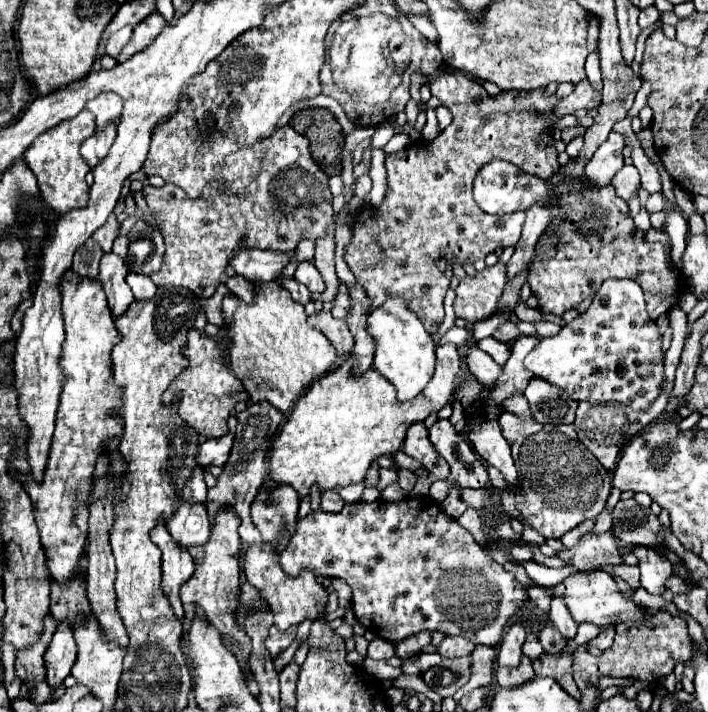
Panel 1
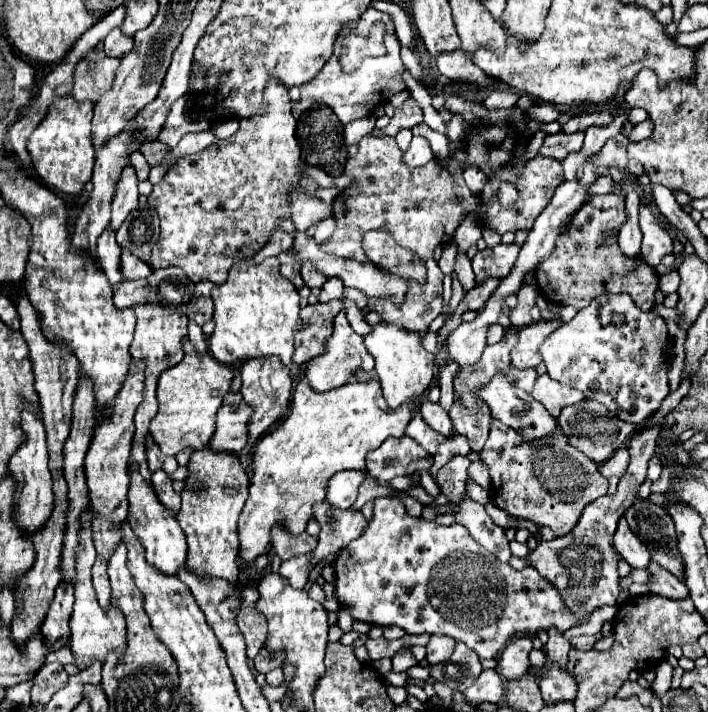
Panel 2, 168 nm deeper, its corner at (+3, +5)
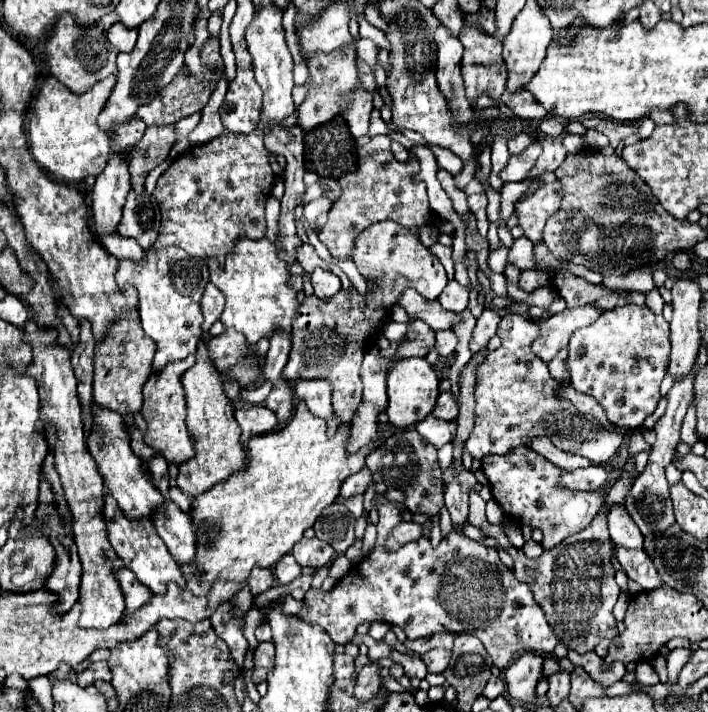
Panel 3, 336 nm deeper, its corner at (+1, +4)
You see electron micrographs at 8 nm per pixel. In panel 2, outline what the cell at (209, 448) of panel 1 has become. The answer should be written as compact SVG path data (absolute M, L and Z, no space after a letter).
M246 402L236 404L236 410L230 404L224 404L218 410L216 432L208 444L216 452L240 452L246 444L246 420L250 418L252 408Z

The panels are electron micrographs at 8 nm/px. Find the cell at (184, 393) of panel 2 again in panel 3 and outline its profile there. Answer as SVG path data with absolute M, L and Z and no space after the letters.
M194 355L182 359L182 361L172 361L166 365L160 373L152 373L152 377L144 385L144 405L142 405L142 415L146 419L148 431L144 435L144 443L152 449L156 449L166 461L174 461L176 465L184 463L186 459L194 457L194 447L192 439L186 429L186 399L184 399L184 389L180 383L180 375L192 367Z

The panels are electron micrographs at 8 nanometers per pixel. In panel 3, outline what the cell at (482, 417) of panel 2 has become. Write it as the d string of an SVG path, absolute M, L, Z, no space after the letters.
M506 313L498 325L502 347L488 353L486 361L478 367L476 383L476 427L466 441L466 451L478 461L488 455L502 455L514 445L528 447L530 439L548 435L554 445L566 453L582 455L594 465L606 463L622 445L624 437L614 431L600 429L598 421L590 415L580 415L570 401L554 397L558 381L548 373L548 365L530 353L538 325L528 321L526 315Z

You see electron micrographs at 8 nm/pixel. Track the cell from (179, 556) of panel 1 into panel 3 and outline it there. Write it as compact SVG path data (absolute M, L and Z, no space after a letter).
M94 409L94 427L90 429L88 449L98 465L98 473L104 481L104 487L118 501L118 507L126 513L126 517L152 519L154 509L164 503L164 497L158 493L158 489L146 475L142 459L132 453L128 431L122 425L122 417L118 417L118 413L110 413L110 409Z

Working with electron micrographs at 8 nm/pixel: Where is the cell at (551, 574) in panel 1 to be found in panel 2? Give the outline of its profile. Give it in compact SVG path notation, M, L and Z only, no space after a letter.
M466 498L462 506L456 508L456 524L462 524L468 528L472 538L482 544L488 552L492 552L500 562L510 562L510 548L506 536L502 536L502 528L492 522L492 518L486 514L484 506L476 504L474 500Z

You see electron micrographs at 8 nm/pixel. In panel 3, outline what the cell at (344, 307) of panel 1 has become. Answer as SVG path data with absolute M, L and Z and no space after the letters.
M316 269L311 274L311 284L314 289L314 294L316 297L320 297L320 299L328 299L328 297L332 297L338 289L341 289L339 277L323 269Z

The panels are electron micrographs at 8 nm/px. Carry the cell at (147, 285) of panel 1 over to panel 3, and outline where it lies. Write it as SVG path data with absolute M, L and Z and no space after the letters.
M112 233L110 237L98 237L102 247L114 255L116 259L142 259L144 257L144 249L138 245L138 241L134 241L132 237L122 237L118 233Z

